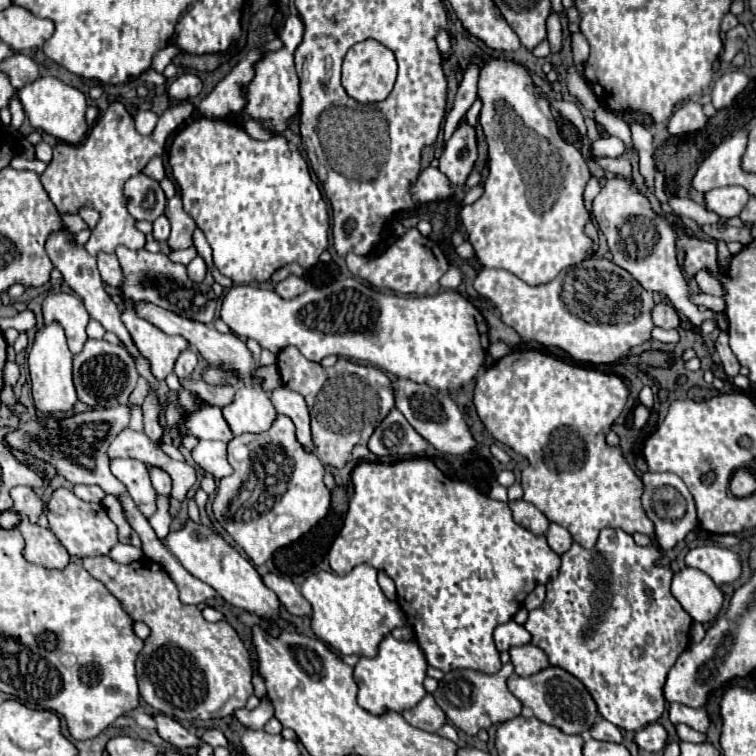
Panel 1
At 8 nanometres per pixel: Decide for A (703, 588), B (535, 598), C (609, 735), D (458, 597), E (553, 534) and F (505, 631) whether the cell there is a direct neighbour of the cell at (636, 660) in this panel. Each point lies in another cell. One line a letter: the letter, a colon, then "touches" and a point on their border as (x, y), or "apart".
A: touches (678, 600)
B: touches (543, 600)
C: touches (612, 723)
D: touches (558, 571)
E: touches (567, 550)
F: touches (528, 632)

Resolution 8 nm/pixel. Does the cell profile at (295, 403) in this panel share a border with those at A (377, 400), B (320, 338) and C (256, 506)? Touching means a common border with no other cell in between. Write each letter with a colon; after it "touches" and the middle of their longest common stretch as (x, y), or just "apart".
A: touches (308, 412)
B: apart
C: touches (295, 434)

